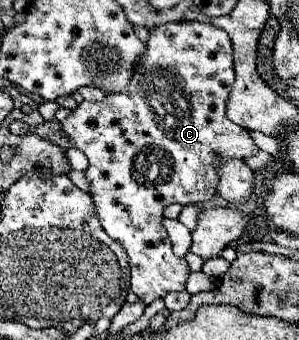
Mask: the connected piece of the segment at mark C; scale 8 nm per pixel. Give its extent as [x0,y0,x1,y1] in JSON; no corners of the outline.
[61,22,259,304]

